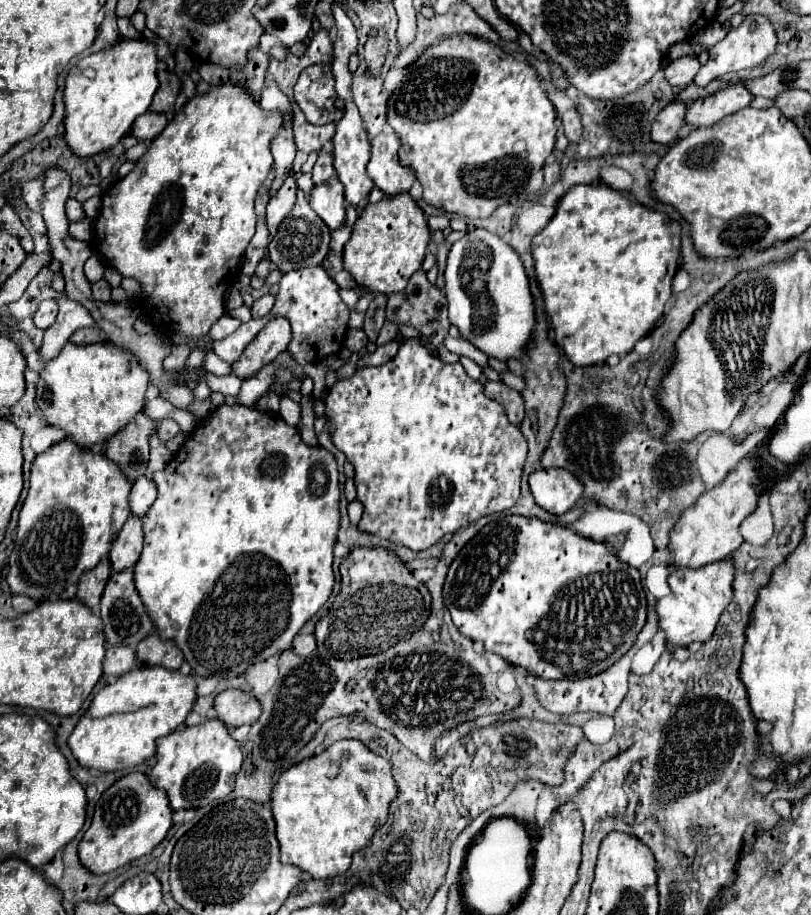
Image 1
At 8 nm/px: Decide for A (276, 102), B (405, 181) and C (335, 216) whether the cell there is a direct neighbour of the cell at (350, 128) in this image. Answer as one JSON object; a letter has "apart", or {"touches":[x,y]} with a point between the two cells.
{"A":"apart","B":{"touches":[368,162]},"C":{"touches":[343,189]}}

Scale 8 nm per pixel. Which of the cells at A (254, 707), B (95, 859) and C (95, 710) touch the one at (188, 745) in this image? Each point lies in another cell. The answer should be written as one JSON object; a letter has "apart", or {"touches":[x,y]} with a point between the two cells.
{"A":{"touches":[224,722]},"B":{"touches":[161,790]},"C":{"touches":[162,736]}}

